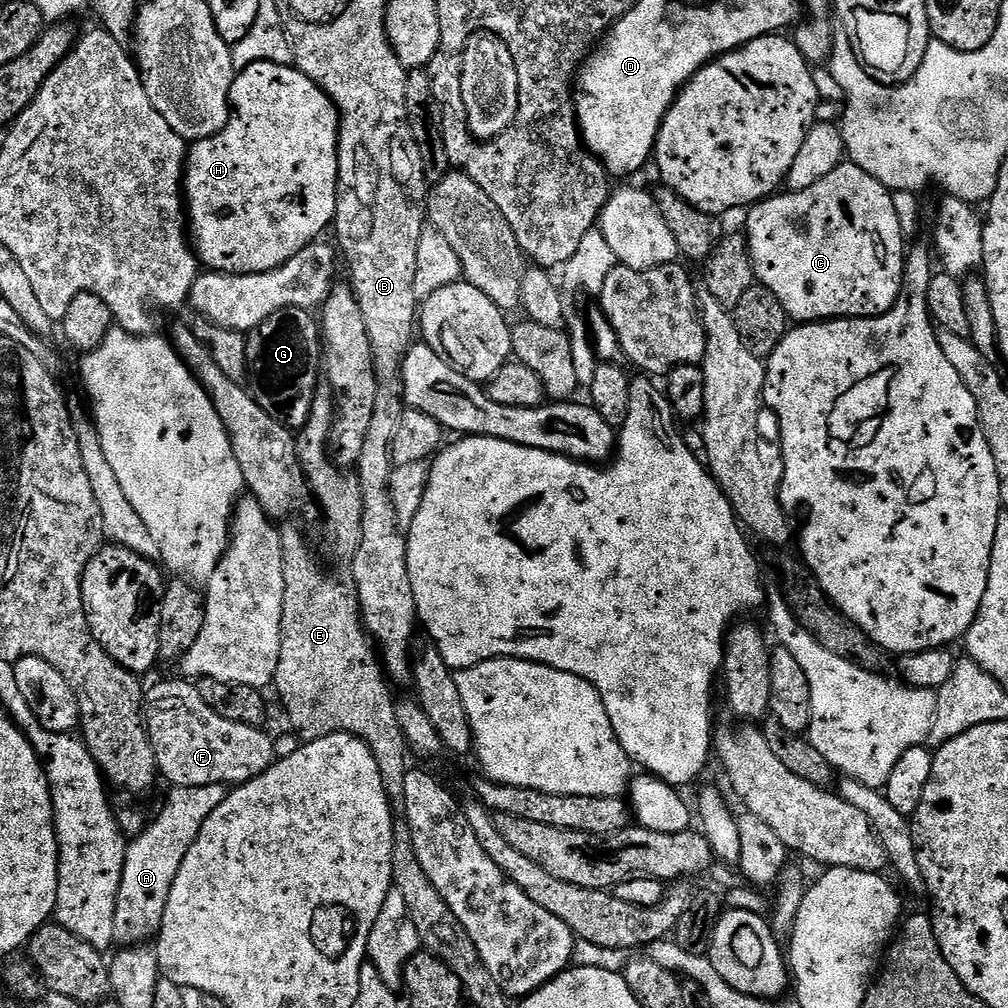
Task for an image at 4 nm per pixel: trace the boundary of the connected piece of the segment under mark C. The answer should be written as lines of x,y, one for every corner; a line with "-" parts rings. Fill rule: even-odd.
841,162
822,182
806,190
781,191
747,209
748,249
756,280
782,302
796,322
819,322
845,318
881,316
892,311
904,291
906,237
894,210
892,192
866,170
851,162

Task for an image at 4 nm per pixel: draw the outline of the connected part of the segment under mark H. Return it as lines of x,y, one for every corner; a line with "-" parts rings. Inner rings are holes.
258,62
252,64
248,68
241,68
237,71
236,79
232,81
232,89
230,90
230,98
228,99
230,105
230,115
228,118
228,125
224,127
217,136
211,136
205,140
195,141
187,149
186,152
186,167
184,169
184,183
182,185
183,195
186,197
186,216
190,221
190,243
195,251
196,259
205,269
213,272
225,272
231,276
241,276
242,274
258,274
266,270
274,270
278,266
282,266
286,262
290,262
290,258
294,258
294,254
298,254
306,246
317,243
321,239
320,236
324,231
333,227
336,218
336,187
338,186
338,146
340,145
340,112
334,106
334,102
325,94
313,80
306,74
302,74
300,69
295,66
286,64
271,64
270,62

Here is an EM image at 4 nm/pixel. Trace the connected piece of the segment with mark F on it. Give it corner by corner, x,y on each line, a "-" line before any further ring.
187,679
164,680
151,689
144,697
144,719
148,730
148,740
156,755
156,766
161,777
169,780
169,785
178,787
210,786
223,784
239,786
247,780
258,778
277,759
278,752
272,749
272,740
260,726
239,724
222,718
202,698
200,688

